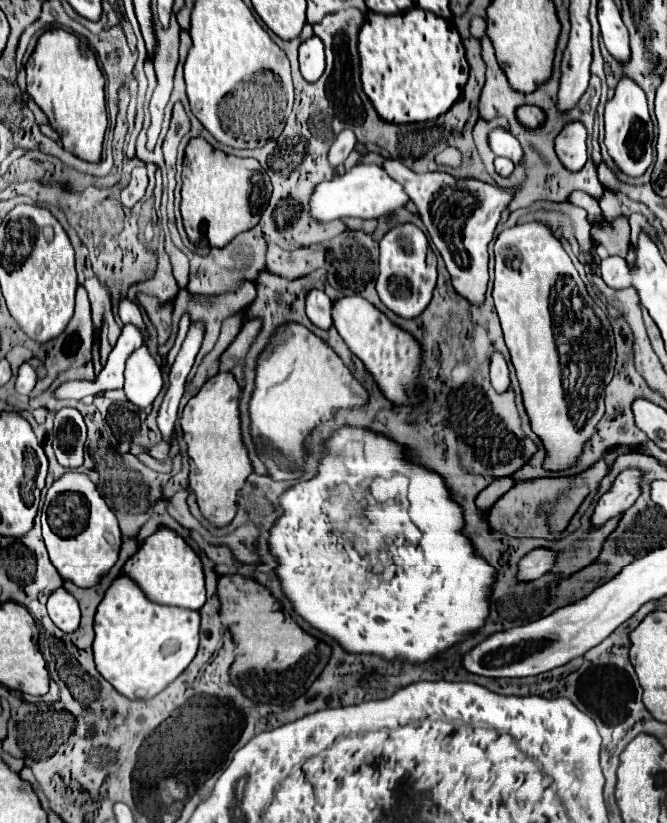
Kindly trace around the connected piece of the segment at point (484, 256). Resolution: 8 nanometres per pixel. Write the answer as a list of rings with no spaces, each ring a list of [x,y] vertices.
[[[385,160],[385,172],[399,182],[411,202],[417,206],[417,212],[441,252],[445,266],[451,274],[455,290],[473,304],[485,300],[485,290],[489,282],[489,252],[487,246],[493,240],[493,232],[501,222],[503,210],[509,208],[515,190],[503,188],[497,184],[483,182],[479,178],[455,178],[447,172],[425,172],[417,174],[403,166],[399,160]]]

